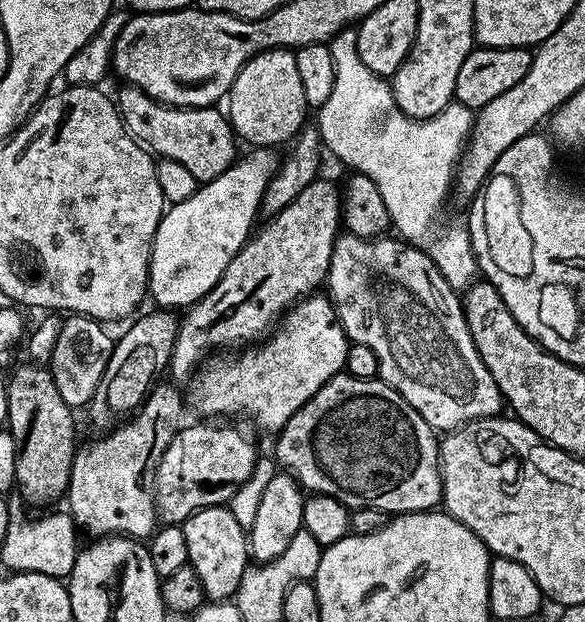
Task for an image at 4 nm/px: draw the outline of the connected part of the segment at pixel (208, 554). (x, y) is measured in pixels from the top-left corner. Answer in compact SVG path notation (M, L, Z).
M227 505L202 509L182 522L185 547L189 547L187 564L197 571L207 601L231 601L238 591L242 573L249 564L249 533L243 529Z

